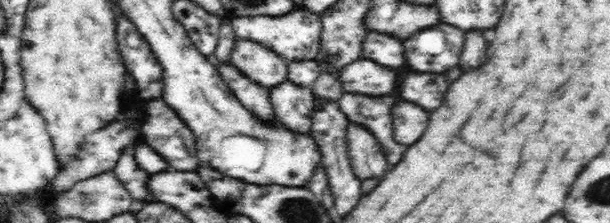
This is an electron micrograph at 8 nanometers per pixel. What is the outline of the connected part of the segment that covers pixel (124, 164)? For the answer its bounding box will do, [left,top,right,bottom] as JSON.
[113,149,151,203]

